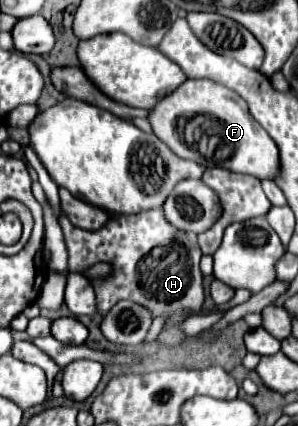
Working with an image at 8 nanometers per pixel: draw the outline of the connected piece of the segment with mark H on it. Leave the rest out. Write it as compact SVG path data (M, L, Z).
M161 208L145 210L139 214L117 214L111 216L105 226L99 230L83 230L73 226L65 214L61 214L59 224L65 234L65 244L69 250L69 272L87 272L93 264L97 262L107 262L111 264L113 272L107 278L91 278L89 282L93 284L93 290L97 294L97 312L103 314L107 312L117 300L133 300L145 308L151 310L153 316L161 314L173 314L173 312L201 312L203 308L203 274L199 270L199 260L201 260L201 250L197 244L197 234L193 232L181 232L173 228L165 218Z

